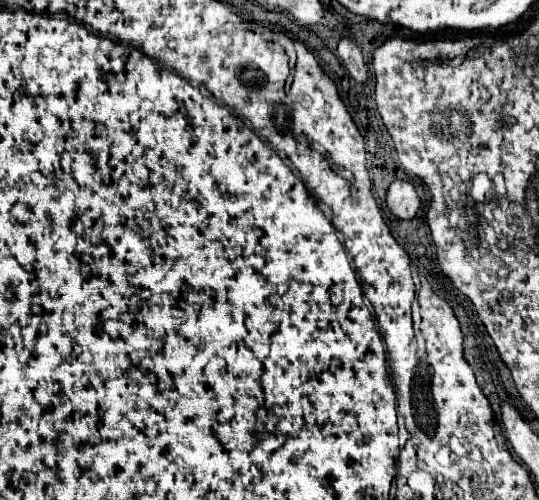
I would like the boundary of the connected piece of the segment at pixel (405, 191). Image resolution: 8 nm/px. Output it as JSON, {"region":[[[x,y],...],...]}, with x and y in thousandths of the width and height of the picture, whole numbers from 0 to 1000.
{"region":[[[735,358],[716,382],[716,414],[738,438],[764,438],[779,414],[779,398],[757,362]]]}

